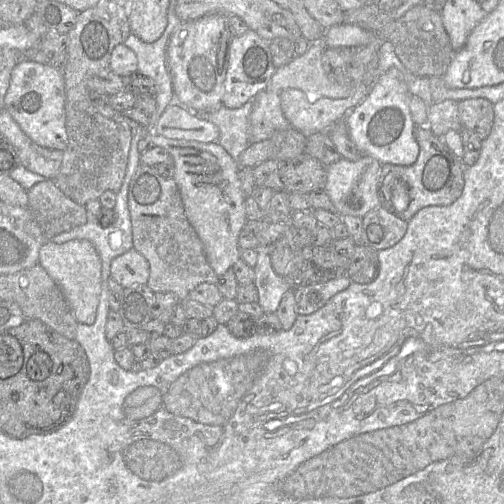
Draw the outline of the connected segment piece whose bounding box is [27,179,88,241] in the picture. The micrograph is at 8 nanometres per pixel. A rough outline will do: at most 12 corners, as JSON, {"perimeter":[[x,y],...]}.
{"perimeter":[[53,179],[36,183],[28,207],[47,241],[88,221],[85,206]]}

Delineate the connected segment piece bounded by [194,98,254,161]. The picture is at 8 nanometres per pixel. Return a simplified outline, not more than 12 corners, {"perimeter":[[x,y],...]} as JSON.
{"perimeter":[[254,98],[239,108],[194,112],[219,128],[217,142],[236,161],[249,146]]}

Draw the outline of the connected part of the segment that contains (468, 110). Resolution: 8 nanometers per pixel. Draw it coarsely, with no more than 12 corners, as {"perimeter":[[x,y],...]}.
{"perimeter":[[485,98],[459,101],[462,128],[484,140],[494,122]]}

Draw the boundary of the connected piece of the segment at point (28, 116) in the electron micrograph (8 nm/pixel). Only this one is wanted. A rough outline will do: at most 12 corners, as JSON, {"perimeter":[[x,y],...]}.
{"perimeter":[[22,58],[5,109],[36,144],[68,146],[63,70]]}

